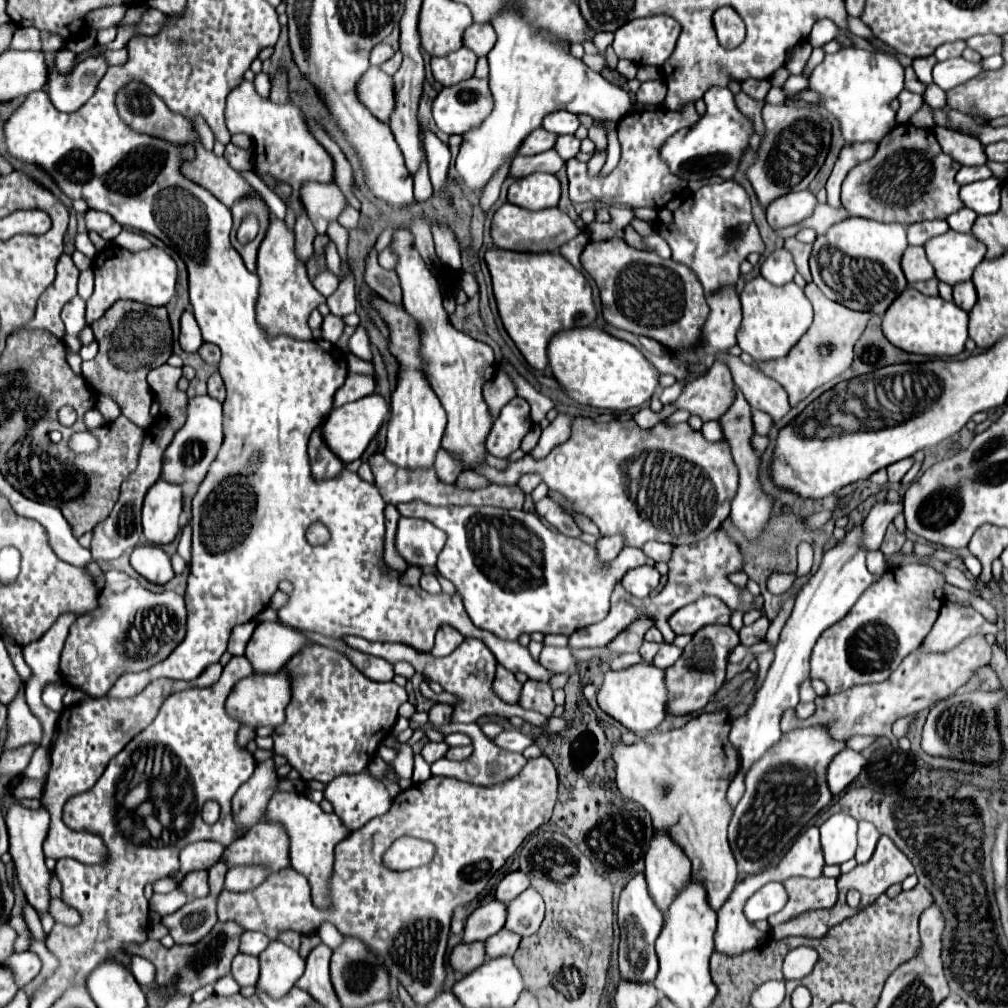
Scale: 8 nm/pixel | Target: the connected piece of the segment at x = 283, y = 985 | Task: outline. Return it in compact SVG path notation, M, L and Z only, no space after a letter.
M271 942L259 954L259 964L261 974L257 988L263 988L275 998L285 996L305 970L305 960L299 956L299 952L283 942Z

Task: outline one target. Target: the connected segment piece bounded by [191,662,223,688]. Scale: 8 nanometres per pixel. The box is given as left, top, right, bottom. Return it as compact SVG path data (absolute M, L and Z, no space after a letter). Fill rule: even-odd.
M217 662L217 664L211 664L199 678L195 678L191 684L197 684L199 688L203 688L203 686L211 686L211 684L215 684L217 680L219 680L219 676L221 676L221 670L223 670L223 666Z

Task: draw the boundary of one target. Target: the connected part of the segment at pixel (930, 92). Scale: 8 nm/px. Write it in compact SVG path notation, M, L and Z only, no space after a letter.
M929 84L923 92L923 100L931 108L945 108L945 92L937 84Z

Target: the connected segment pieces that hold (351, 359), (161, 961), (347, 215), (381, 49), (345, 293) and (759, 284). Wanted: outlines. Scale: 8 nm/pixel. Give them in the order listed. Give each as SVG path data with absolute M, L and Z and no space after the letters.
M349 354L349 356L347 356L347 364L349 364L349 370L351 370L351 372L369 374L369 376L373 376L373 374L375 374L375 372L373 372L373 364L371 364L371 362L361 360L361 358L353 356L353 354Z
M217 922L215 928L211 930L211 934L207 934L195 946L177 946L175 944L173 948L165 948L159 940L147 940L143 946L133 946L131 952L137 956L143 956L155 964L155 968L157 968L155 986L171 984L173 976L179 974L177 982L173 984L173 994L177 994L177 992L193 994L197 988L201 988L205 984L213 984L221 976L231 972L231 960L239 952L239 936L241 934L243 934L243 928L237 922Z
M347 206L345 212L339 216L339 224L341 224L343 228L347 228L347 230L359 228L359 226L361 226L361 214L359 214L359 210L353 210L351 206Z
M377 44L377 46L371 50L371 64L373 64L373 66L381 66L381 64L387 62L393 54L395 54L395 50L393 50L389 44Z
M349 264L347 276L339 282L339 288L327 298L327 306L329 306L331 314L343 316L343 314L355 312L355 304L357 304L357 300L355 300L355 274Z
M757 276L745 284L741 292L741 304L743 322L737 332L737 344L743 352L753 356L755 364L787 356L787 352L799 342L799 338L807 332L813 320L811 302L795 282L773 286L763 280L763 276Z

